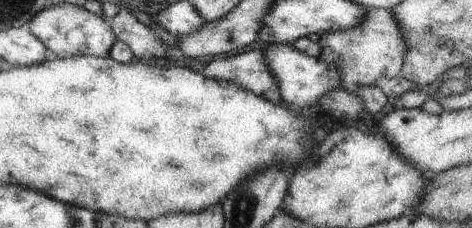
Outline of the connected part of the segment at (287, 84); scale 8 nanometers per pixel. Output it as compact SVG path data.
M282 42L268 44L265 49L265 61L276 78L282 102L303 112L318 112L318 99L326 92L342 88L339 69L334 64L327 64L323 59L307 56L292 44Z

